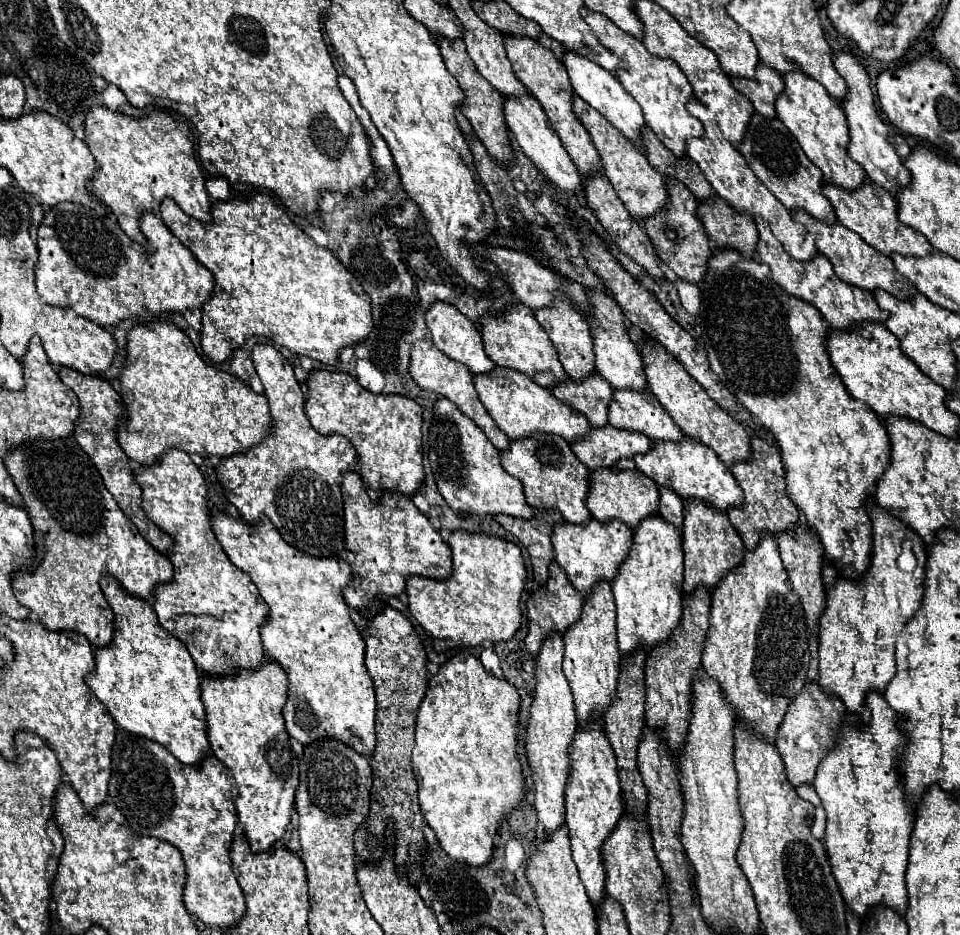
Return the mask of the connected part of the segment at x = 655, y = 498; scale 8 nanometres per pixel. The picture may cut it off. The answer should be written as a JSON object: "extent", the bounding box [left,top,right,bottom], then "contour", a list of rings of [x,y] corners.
{"extent":[587,470,659,530],"contour":[[[593,470],[591,472],[591,490],[587,496],[587,508],[593,518],[607,524],[611,520],[621,520],[631,530],[651,516],[659,514],[659,488],[651,478],[645,478],[639,470]]]}

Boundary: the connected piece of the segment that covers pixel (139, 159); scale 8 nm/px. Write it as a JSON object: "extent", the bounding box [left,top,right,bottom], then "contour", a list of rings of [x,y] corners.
{"extent":[85,106,213,246],"contour":[[[101,106],[97,110],[89,110],[85,136],[85,144],[97,160],[97,172],[89,182],[89,190],[113,210],[121,230],[131,240],[147,246],[139,218],[145,212],[159,214],[165,198],[175,200],[187,216],[201,222],[213,222],[213,202],[197,162],[195,130],[187,122],[161,110],[155,110],[145,118],[131,118]]]}

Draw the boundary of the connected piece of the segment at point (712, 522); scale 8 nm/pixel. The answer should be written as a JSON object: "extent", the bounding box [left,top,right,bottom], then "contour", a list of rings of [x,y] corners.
{"extent":[683,502,743,596],"contour":[[[701,502],[685,506],[685,526],[683,526],[683,552],[685,552],[685,582],[683,592],[691,596],[697,586],[705,586],[709,592],[715,590],[719,580],[731,570],[743,564],[743,542],[737,530],[731,526],[727,514],[715,514]]]}

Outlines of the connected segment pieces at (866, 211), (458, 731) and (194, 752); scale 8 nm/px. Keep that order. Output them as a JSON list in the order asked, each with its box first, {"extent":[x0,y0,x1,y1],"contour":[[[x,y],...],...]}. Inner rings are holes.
[{"extent":[823,180,933,282],"contour":[[[865,180],[863,186],[855,192],[845,192],[843,188],[833,188],[831,184],[823,184],[823,194],[831,202],[831,206],[837,214],[837,220],[845,228],[857,232],[865,242],[869,242],[869,246],[873,246],[881,254],[889,256],[893,260],[895,269],[911,282],[911,276],[917,274],[915,258],[931,254],[933,246],[921,232],[899,222],[895,198],[885,188],[881,188],[879,184],[875,184],[871,180]]]},{"extent":[413,652,525,868],"contour":[[[461,652],[441,666],[439,674],[429,680],[427,694],[417,714],[413,774],[419,784],[419,806],[425,822],[437,834],[441,848],[473,868],[487,866],[493,858],[493,838],[505,818],[523,804],[525,778],[517,758],[517,724],[521,698],[513,684],[485,672],[479,658]]]},{"extent":[87,576,211,766],"contour":[[[111,576],[101,578],[101,586],[109,606],[115,612],[115,634],[111,646],[95,650],[97,668],[91,678],[87,678],[87,684],[91,686],[97,700],[109,710],[119,728],[165,746],[185,766],[201,764],[211,754],[211,744],[207,738],[207,714],[201,702],[201,680],[189,650],[179,638],[169,634],[159,624],[157,614],[147,600],[129,596]]]}]

